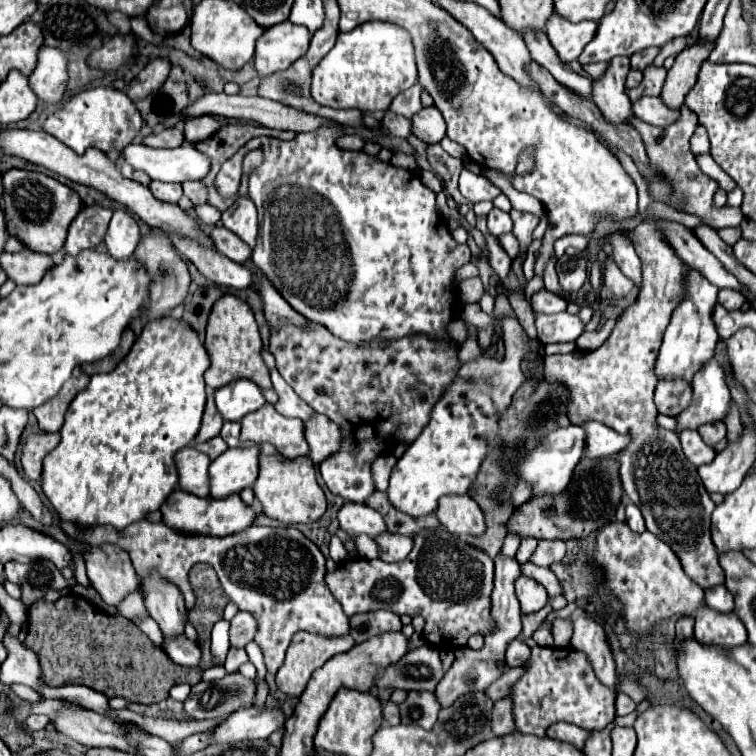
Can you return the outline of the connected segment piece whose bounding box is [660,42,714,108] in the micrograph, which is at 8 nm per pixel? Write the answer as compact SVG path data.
M696 42L678 54L674 66L668 70L668 78L666 78L662 94L660 94L660 100L668 108L680 108L684 104L684 96L696 82L700 62L704 62L704 58L708 58L712 48L714 48L714 44L704 46L704 42Z

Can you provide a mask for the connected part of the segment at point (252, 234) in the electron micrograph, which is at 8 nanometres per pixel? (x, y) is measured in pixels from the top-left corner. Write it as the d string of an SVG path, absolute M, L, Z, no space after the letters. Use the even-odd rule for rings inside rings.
M240 196L222 214L222 222L228 230L240 236L250 248L254 248L256 236L258 236L258 214L256 214L256 206L250 200L250 196Z

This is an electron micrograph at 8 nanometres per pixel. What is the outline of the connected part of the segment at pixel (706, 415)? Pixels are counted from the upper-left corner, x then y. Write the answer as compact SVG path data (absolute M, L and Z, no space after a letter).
M718 360L706 362L692 378L694 400L692 404L676 416L678 428L698 428L706 422L724 420L730 404L730 388L724 380L724 368Z

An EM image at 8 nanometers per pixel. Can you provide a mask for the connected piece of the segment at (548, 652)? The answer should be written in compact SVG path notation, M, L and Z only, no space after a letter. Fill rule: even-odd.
M536 646L536 648L532 648L532 656L530 656L530 662L526 664L526 674L514 684L514 688L512 688L512 692L510 692L510 698L512 698L512 702L514 702L514 718L516 718L516 730L518 732L522 732L522 734L534 734L534 736L544 736L544 732L546 732L546 728L550 726L550 724L554 724L554 722L560 722L560 720L564 720L564 722L570 722L570 724L576 724L576 726L580 726L580 728L584 728L584 730L604 730L606 726L608 726L608 720L612 722L614 718L616 718L616 708L614 708L614 702L616 702L616 692L614 690L610 690L608 686L604 686L598 678L596 678L596 674L594 674L594 670L592 670L592 666L590 666L590 662L588 662L588 658L582 654L582 652L578 652L578 650L574 650L574 648L540 648L540 646Z

